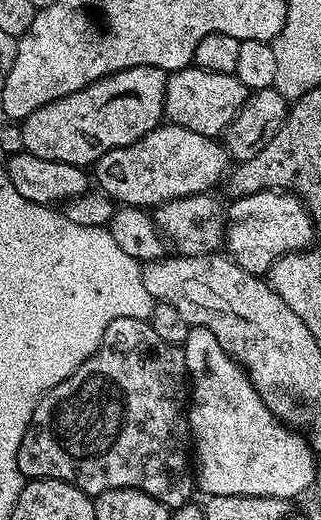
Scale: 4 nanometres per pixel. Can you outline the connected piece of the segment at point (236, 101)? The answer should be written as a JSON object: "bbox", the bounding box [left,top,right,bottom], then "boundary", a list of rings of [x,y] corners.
{"bbox":[164,67,249,139],"boundary":[[[195,67],[178,69],[168,73],[168,81],[164,85],[164,117],[173,125],[186,127],[186,131],[198,131],[198,135],[216,139],[223,134],[224,128],[232,122],[234,115],[238,115],[249,92],[235,73],[215,73]]]}

